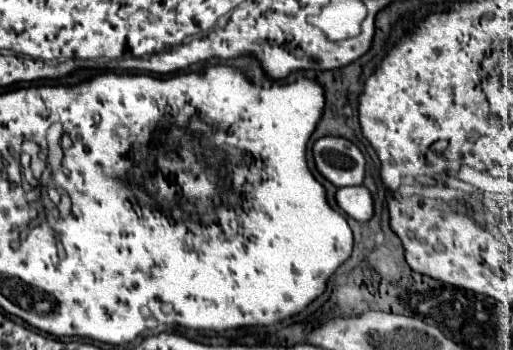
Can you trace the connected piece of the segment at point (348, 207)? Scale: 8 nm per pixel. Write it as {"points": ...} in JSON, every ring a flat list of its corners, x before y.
{"points":[[365,186,339,188,335,200,337,206,357,222,367,222,373,216,373,198]]}

